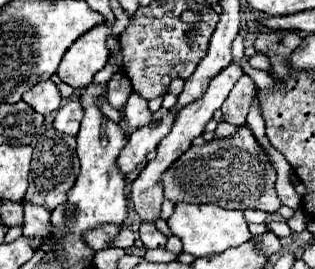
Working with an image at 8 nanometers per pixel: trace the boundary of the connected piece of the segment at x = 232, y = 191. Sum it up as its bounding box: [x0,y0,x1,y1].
[162,126,280,214]

